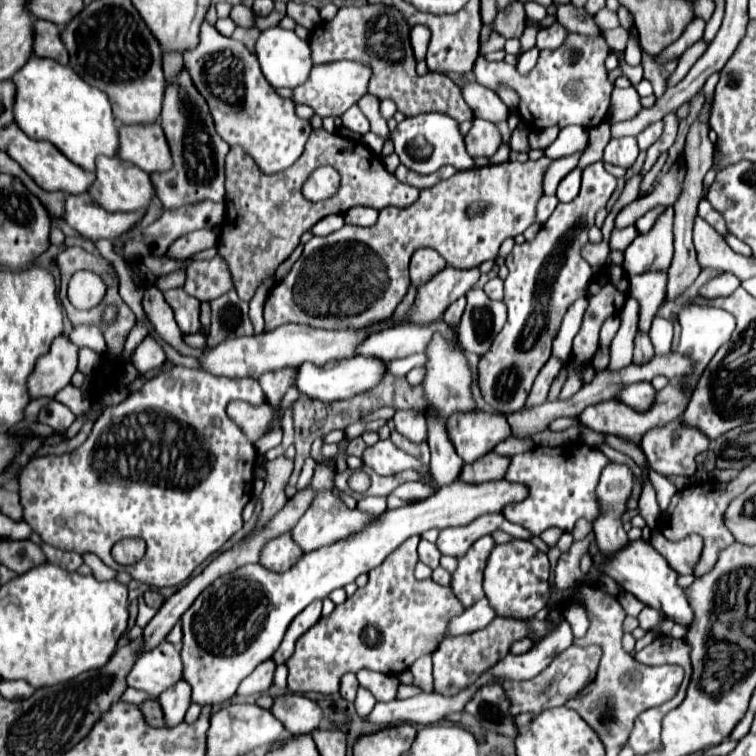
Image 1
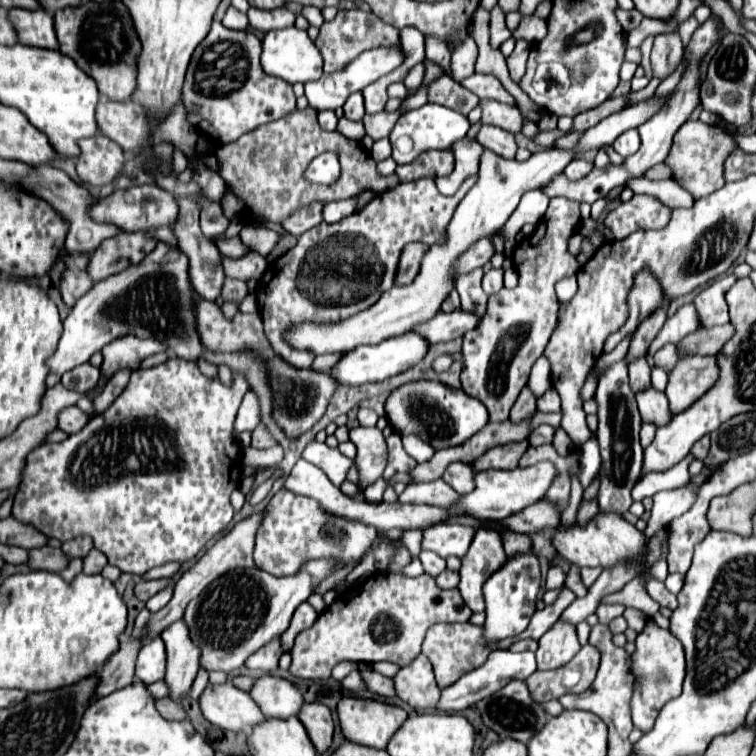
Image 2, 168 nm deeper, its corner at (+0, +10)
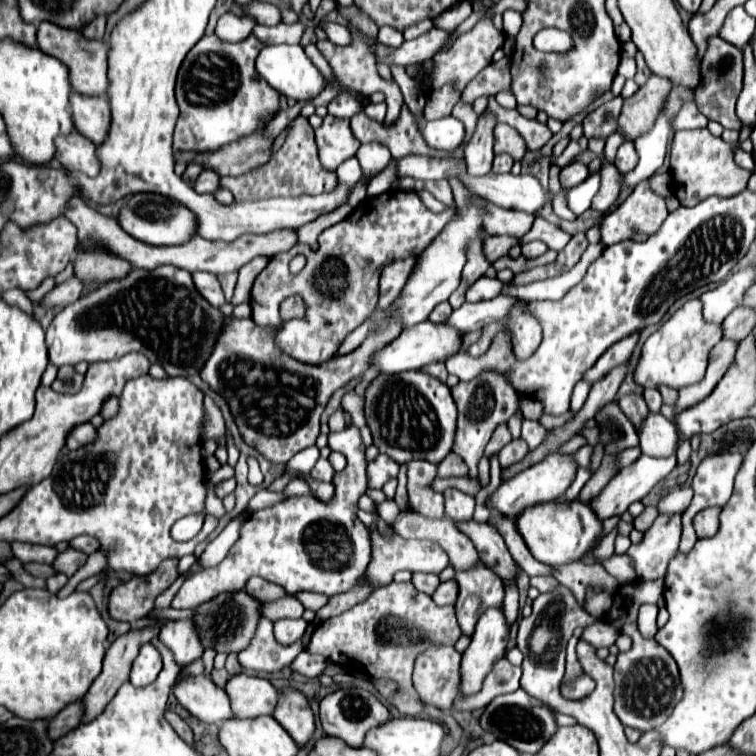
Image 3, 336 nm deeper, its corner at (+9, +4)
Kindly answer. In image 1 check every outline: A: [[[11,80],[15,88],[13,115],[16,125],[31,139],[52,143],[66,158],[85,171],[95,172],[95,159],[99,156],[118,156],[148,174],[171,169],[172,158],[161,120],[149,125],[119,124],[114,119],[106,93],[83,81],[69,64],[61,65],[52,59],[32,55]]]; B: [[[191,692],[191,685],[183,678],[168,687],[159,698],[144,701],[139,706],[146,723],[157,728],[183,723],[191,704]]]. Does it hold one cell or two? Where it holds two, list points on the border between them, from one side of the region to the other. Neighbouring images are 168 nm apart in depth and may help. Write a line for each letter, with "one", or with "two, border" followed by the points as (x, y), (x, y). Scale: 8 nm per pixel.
A: two, border (119, 124), (117, 129), (117, 155)
B: two, border (156, 699), (161, 707), (165, 725)

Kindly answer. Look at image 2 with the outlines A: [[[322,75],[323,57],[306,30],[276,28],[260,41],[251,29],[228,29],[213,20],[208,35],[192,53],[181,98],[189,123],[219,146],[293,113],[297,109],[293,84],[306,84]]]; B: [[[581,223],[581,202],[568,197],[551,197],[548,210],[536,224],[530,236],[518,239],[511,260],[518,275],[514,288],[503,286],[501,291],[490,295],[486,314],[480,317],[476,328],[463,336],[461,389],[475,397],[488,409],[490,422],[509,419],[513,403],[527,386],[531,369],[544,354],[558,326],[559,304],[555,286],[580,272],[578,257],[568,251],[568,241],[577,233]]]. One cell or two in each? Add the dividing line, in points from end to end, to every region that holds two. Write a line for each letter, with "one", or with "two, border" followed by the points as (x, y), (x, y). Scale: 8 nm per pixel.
A: two, border (262, 41), (260, 51), (261, 67), (268, 74), (278, 76), (292, 84)
B: one

